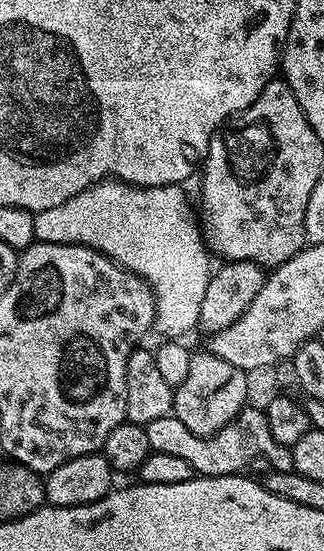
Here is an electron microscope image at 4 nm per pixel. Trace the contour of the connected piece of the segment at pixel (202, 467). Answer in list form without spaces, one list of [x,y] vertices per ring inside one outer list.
[[[246,406],[229,424],[211,437],[198,437],[185,427],[175,416],[153,419],[153,423],[146,425],[149,435],[149,447],[153,453],[161,455],[178,455],[185,459],[189,467],[195,469],[196,474],[204,477],[236,476],[244,472],[254,457],[267,456],[271,460],[272,470],[280,473],[292,472],[291,450],[286,445],[278,445],[273,439],[273,431],[269,431],[267,414],[262,409]]]

